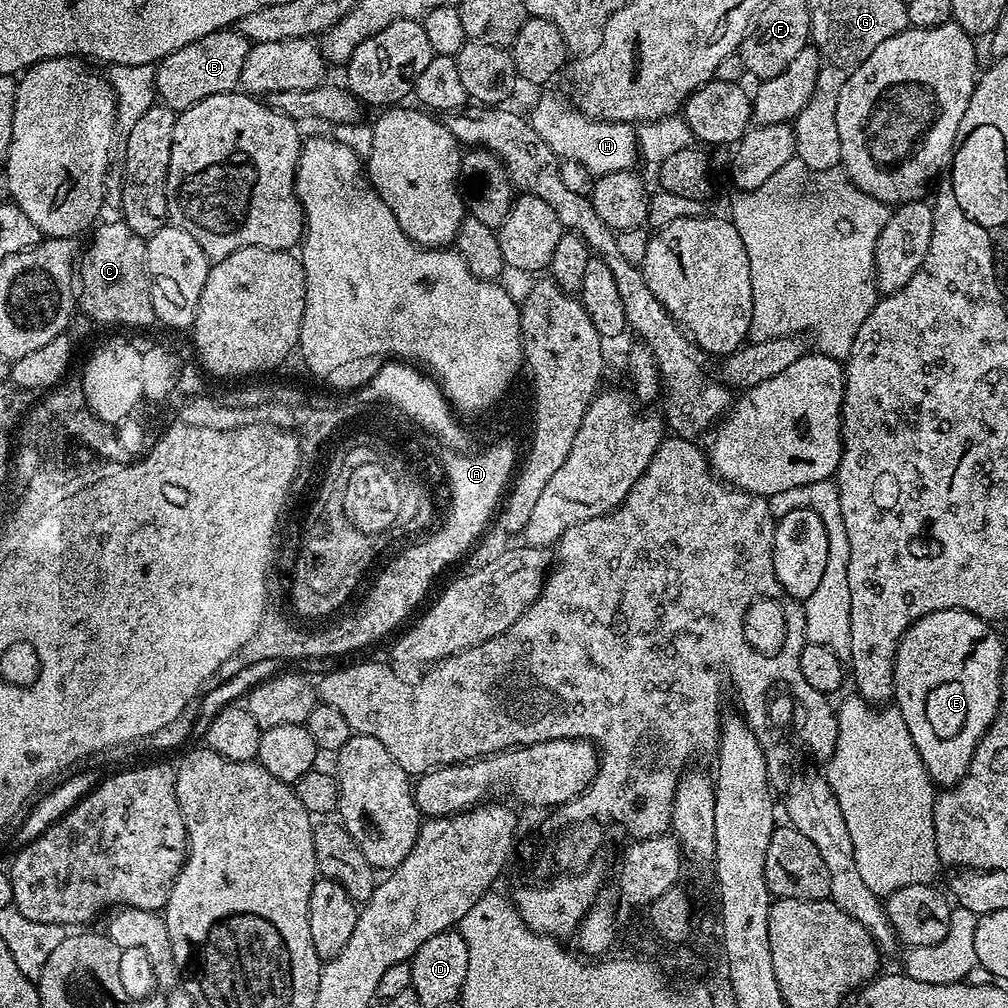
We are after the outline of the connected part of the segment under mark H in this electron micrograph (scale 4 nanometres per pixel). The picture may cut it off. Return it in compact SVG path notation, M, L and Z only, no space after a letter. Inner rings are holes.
M561 96L542 97L530 113L534 130L538 130L538 138L542 138L542 142L546 142L556 156L561 160L582 162L582 166L586 166L586 170L590 170L595 177L629 170L635 165L632 163L638 160L638 145L633 125L613 120L593 120Z

